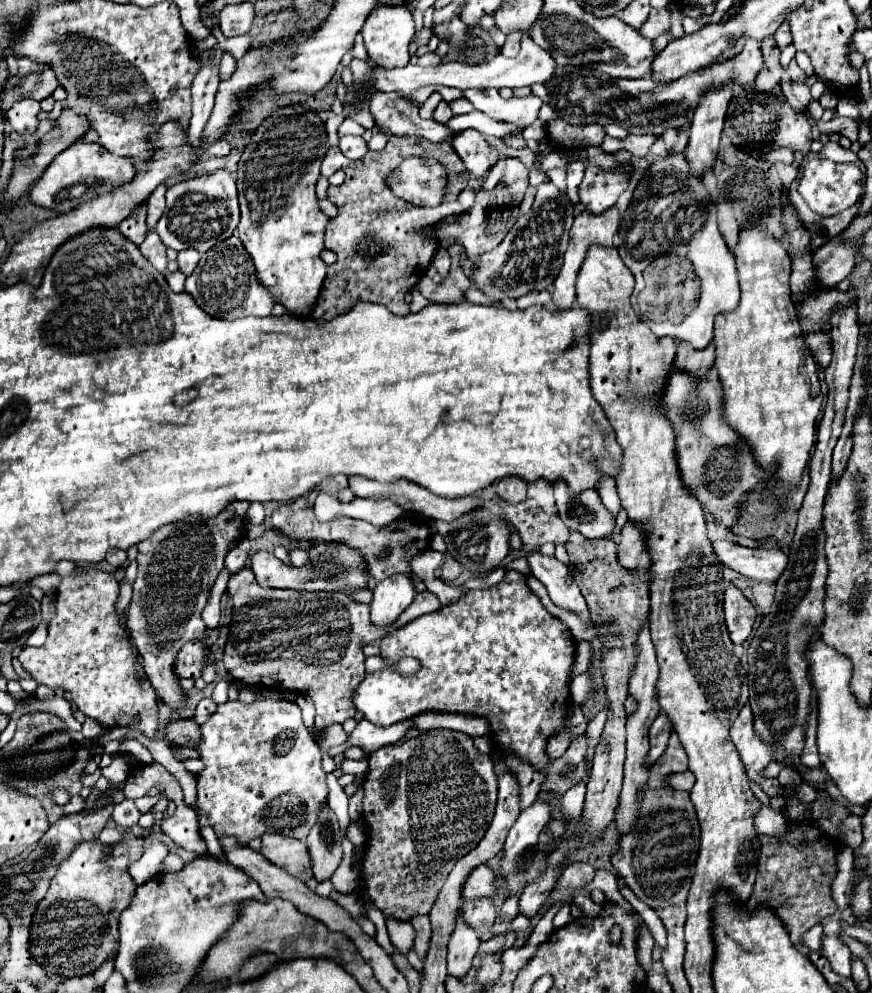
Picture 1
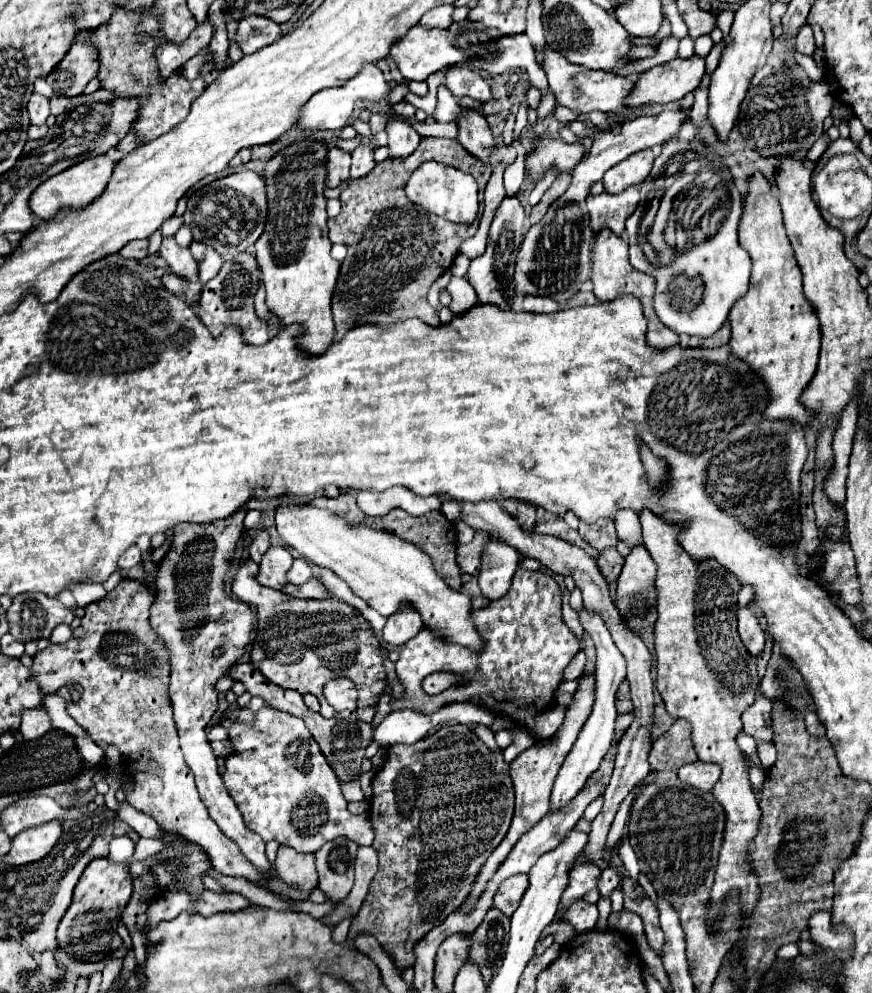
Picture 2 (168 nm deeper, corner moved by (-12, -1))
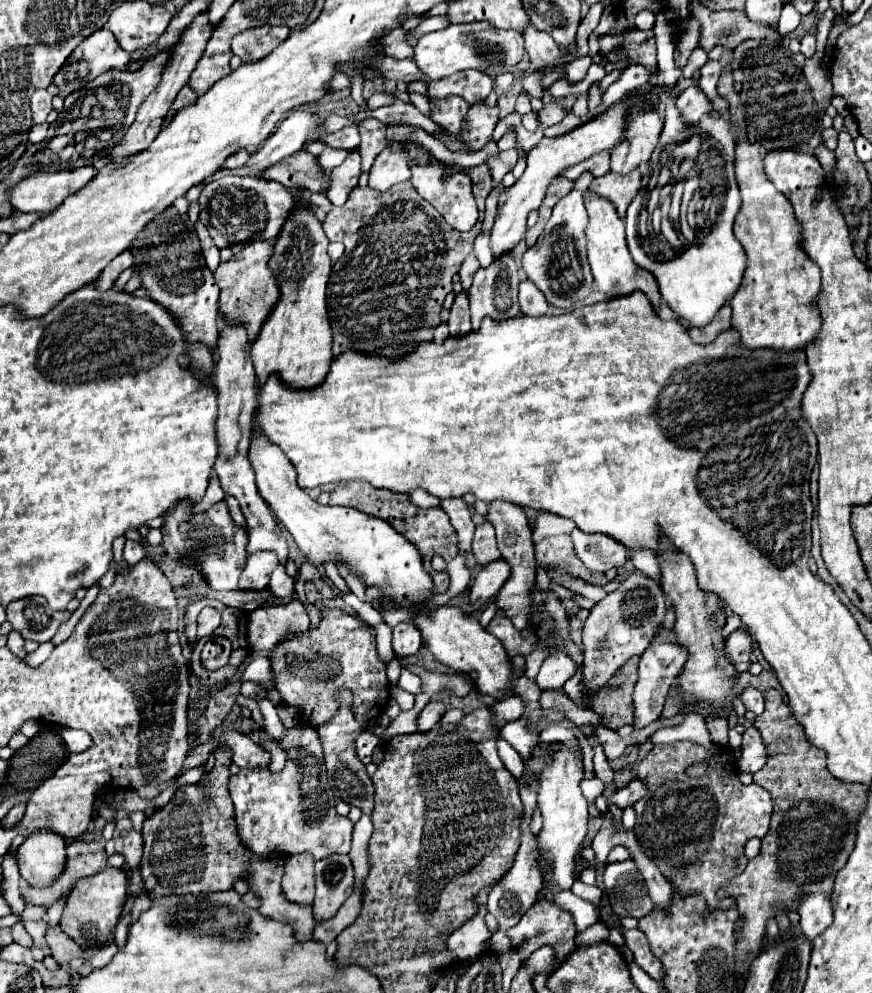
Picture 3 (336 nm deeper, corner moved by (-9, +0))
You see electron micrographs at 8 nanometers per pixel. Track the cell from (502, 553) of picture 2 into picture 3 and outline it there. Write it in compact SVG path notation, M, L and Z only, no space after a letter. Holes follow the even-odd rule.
M504 558L480 568L480 572L476 574L476 580L470 588L470 602L474 604L474 608L480 608L488 600L496 598L496 594L500 592L500 588L504 586L504 582L510 576L510 570L512 568L508 566L508 562Z

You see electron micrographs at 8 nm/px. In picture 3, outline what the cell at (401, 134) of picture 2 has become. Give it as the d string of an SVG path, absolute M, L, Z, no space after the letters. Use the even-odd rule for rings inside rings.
M388 142L388 146L376 156L370 168L370 186L374 190L388 190L390 186L404 182L410 178L410 162L406 144L402 142Z

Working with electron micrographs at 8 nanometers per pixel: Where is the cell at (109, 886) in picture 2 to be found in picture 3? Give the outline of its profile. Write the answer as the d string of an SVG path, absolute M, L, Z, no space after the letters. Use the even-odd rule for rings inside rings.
M106 868L104 872L94 874L92 878L80 878L80 882L76 882L74 890L66 900L66 906L60 918L62 932L80 946L106 942L112 936L118 916L122 912L122 906L126 902L126 896L128 896L126 888L128 888L128 876L122 868Z

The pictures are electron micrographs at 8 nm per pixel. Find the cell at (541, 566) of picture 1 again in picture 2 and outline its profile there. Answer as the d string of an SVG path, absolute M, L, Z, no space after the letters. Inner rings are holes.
M583 607L583 611L579 611L579 619L581 625L585 627L585 631L591 635L595 647L597 647L597 683L595 683L595 705L593 705L593 713L589 715L587 723L583 725L571 753L567 755L563 767L559 769L559 775L555 779L553 785L553 793L551 793L551 809L561 809L563 805L567 805L587 783L587 779L599 769L599 763L603 761L605 753L611 747L613 741L613 727L615 727L615 693L619 683L625 679L625 659L623 655L619 655L619 649L615 647L607 627L603 627L603 621L599 621L599 615L591 615L591 611L587 611Z

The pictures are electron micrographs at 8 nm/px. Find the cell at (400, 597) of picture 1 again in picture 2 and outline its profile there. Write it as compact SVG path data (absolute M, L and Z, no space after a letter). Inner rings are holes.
M399 609L395 615L387 619L383 627L383 641L387 645L403 645L413 639L421 631L423 623L417 611L413 609Z

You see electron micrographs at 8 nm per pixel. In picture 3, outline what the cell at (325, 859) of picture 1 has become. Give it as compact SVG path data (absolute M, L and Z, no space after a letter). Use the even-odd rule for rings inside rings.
M330 854L330 858L322 858L316 862L316 898L314 898L314 918L328 920L332 918L344 900L350 896L354 884L354 870L348 854Z

